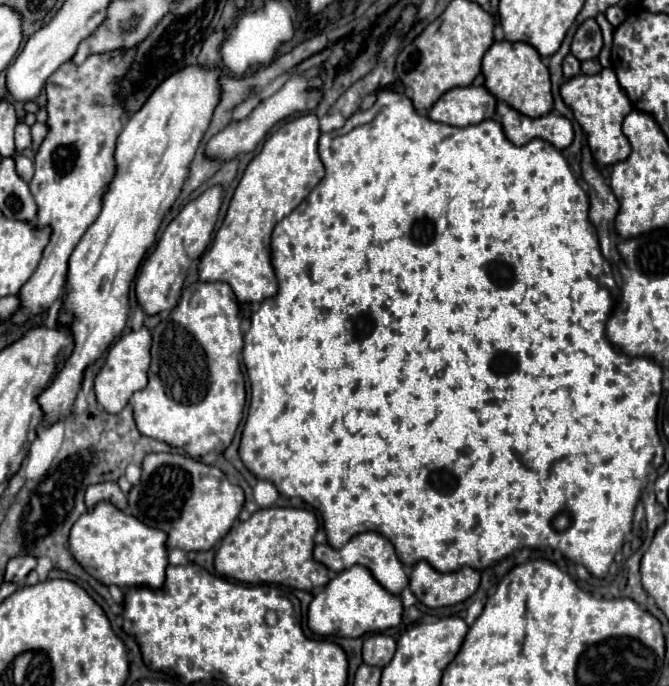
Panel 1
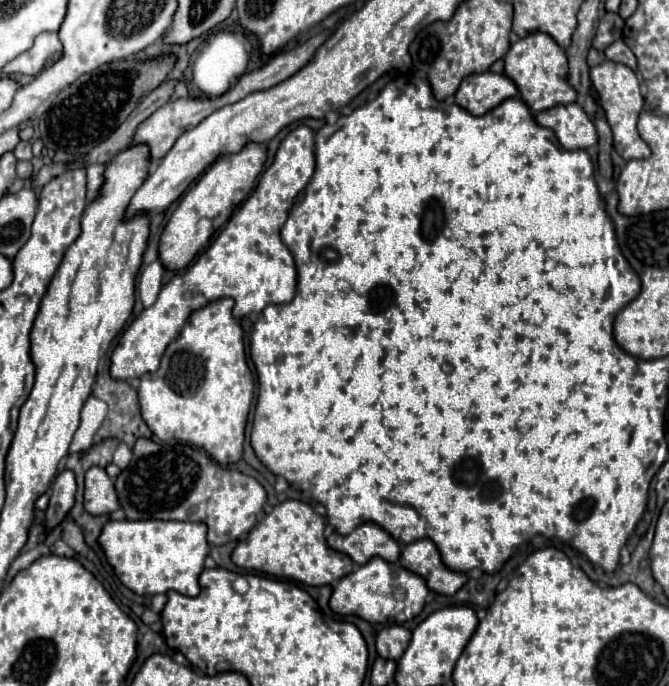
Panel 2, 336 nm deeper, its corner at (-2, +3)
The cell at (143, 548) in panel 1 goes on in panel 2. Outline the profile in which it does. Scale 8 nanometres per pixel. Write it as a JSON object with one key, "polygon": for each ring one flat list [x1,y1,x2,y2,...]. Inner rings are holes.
{"polygon":[[110,520,102,534,100,544,108,562,116,570,124,586,136,594,154,596,176,590,184,596,198,596,198,576,204,570,204,560,210,554,206,540,206,524,176,522,176,520]]}

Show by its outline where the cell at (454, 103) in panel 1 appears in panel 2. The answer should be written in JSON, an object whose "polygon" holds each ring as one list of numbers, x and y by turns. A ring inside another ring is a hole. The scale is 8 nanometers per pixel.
{"polygon":[[486,70,482,74,470,74,462,80,454,100,474,116,482,116,496,108,506,98,518,96,516,84,506,74]]}

